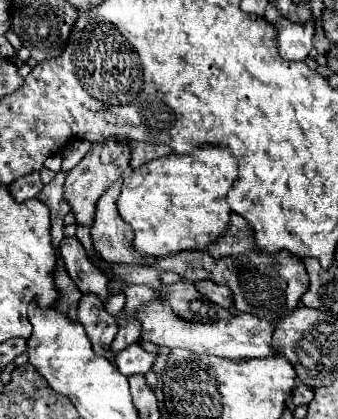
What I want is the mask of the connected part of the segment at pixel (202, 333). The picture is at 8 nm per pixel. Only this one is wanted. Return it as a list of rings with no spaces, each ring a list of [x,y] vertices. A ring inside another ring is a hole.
[[[160,302],[146,304],[138,308],[138,320],[142,322],[142,338],[148,342],[154,342],[158,346],[168,348],[184,348],[196,354],[214,354],[222,358],[258,358],[258,356],[274,356],[276,350],[272,346],[272,334],[274,328],[270,322],[254,318],[252,314],[238,314],[234,312],[234,318],[230,320],[218,320],[208,324],[192,324],[178,318],[170,306],[164,306]]]

